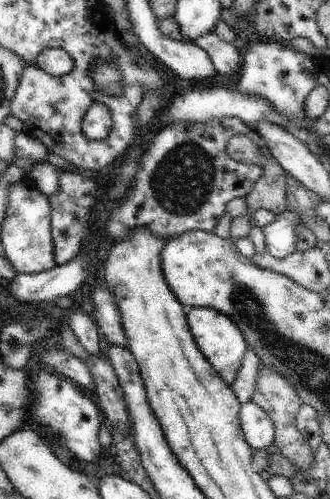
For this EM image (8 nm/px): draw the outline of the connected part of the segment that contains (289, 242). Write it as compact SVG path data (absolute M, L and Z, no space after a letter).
M285 210L273 223L262 228L266 251L277 259L286 258L296 251L296 227L303 224L295 212Z

